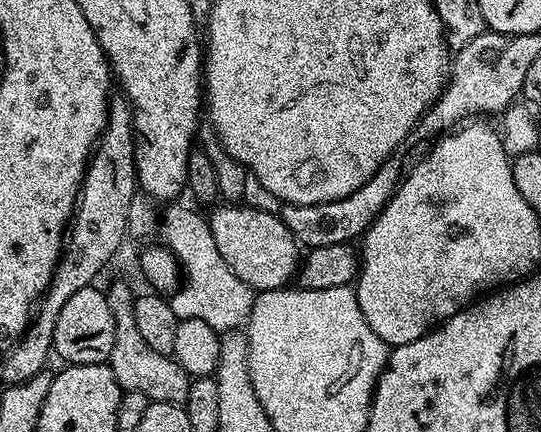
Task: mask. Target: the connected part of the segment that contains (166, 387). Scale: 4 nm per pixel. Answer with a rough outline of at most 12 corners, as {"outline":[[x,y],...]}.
{"outline":[[106,289],[115,333],[109,361],[124,392],[182,405],[192,377],[145,346],[136,293]]}

